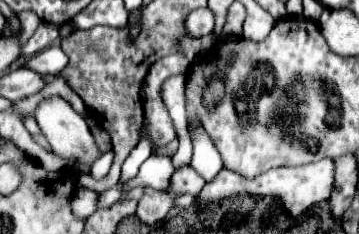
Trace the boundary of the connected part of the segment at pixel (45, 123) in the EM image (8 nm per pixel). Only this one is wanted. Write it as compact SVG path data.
M58 95L42 99L34 109L34 119L36 119L44 139L50 143L50 149L56 155L60 155L64 159L76 159L76 163L90 163L98 157L96 143L94 143L94 137L88 129L86 119L80 113L76 113L66 99L58 97Z

